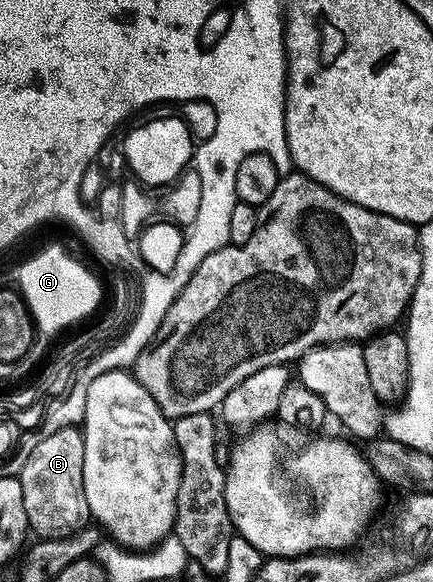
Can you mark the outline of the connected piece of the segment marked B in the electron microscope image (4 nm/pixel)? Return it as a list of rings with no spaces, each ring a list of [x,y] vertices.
[[[63,427],[63,431],[55,431],[55,435],[44,437],[31,451],[31,457],[24,464],[19,480],[23,487],[23,507],[27,510],[27,519],[34,538],[71,537],[90,524],[87,494],[83,491],[84,446],[85,434],[80,428]]]

